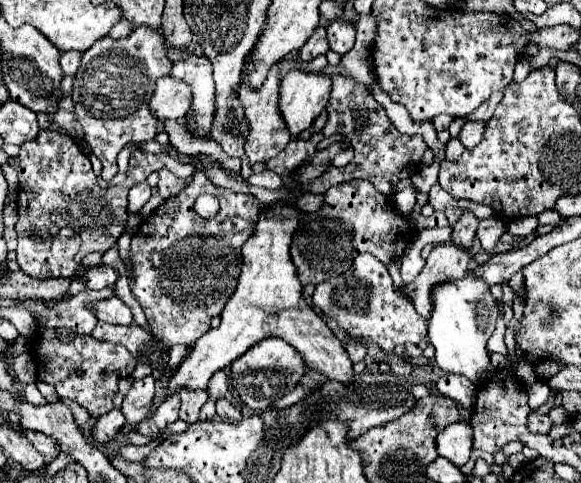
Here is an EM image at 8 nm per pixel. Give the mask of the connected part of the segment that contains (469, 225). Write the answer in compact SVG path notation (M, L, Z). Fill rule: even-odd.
M467 211L467 213L463 213L463 217L461 217L451 229L453 229L451 243L453 243L455 247L461 247L461 249L467 249L467 251L469 251L469 249L473 247L473 241L475 241L477 217Z

